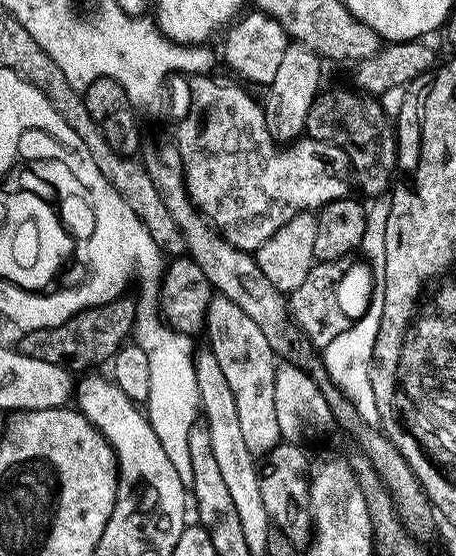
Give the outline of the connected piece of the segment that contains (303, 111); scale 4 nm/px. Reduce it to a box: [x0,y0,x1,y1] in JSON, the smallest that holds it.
[261,42,321,142]

